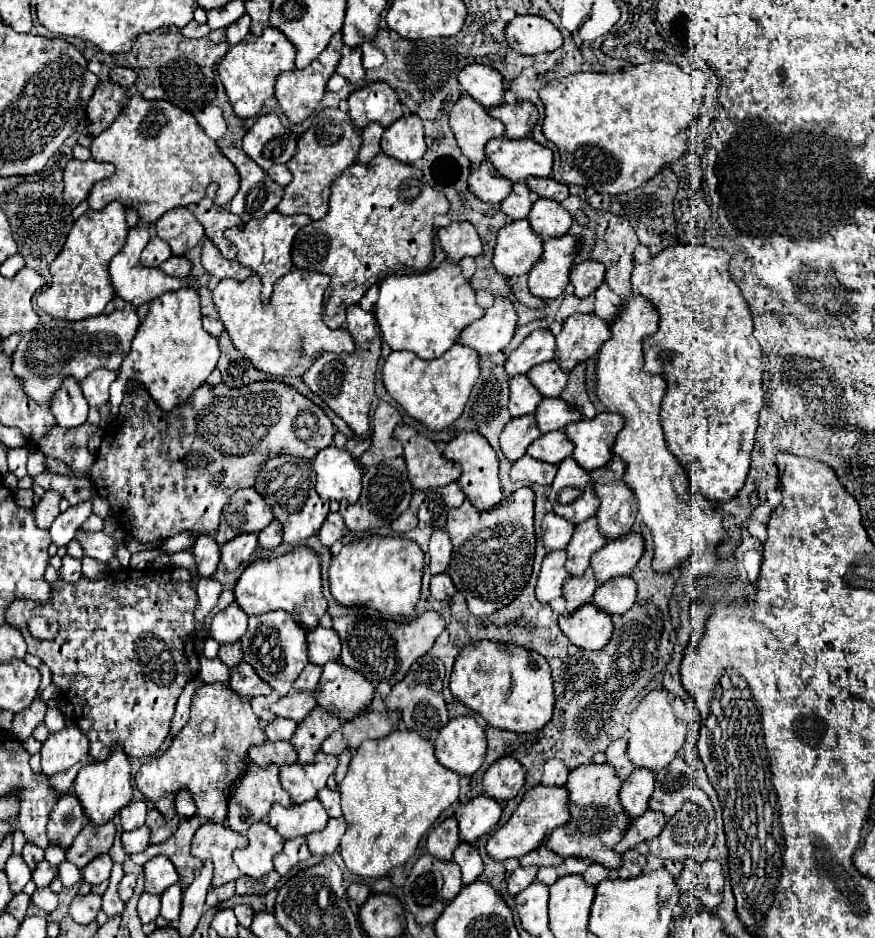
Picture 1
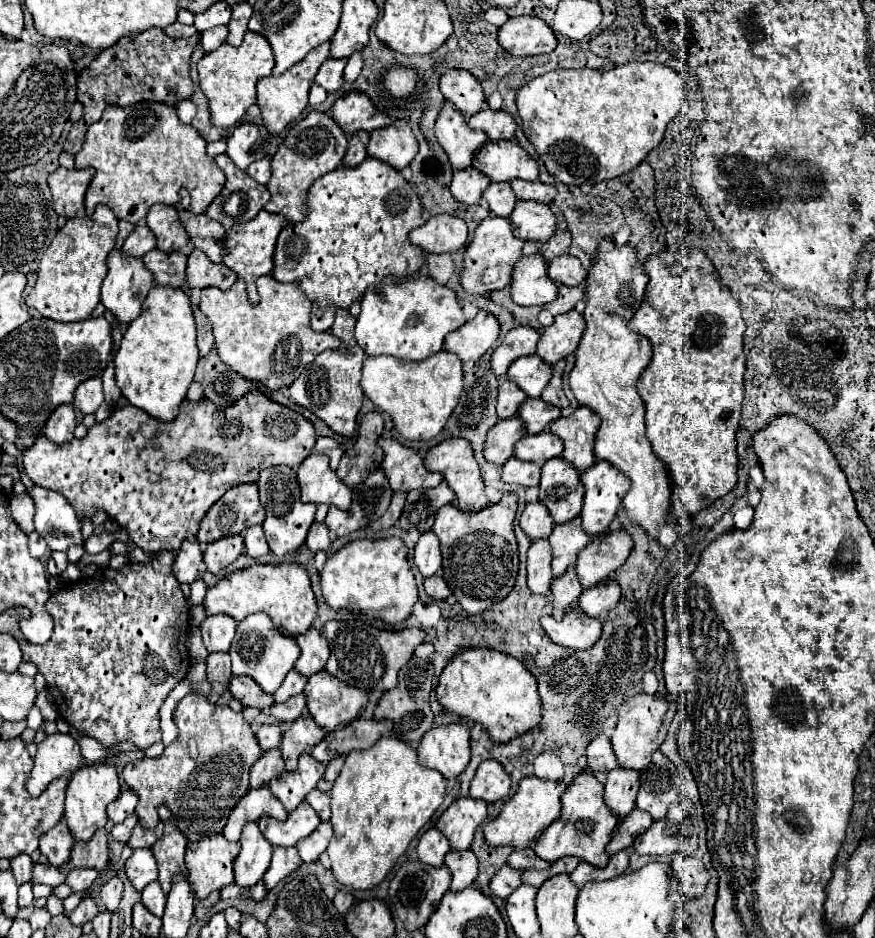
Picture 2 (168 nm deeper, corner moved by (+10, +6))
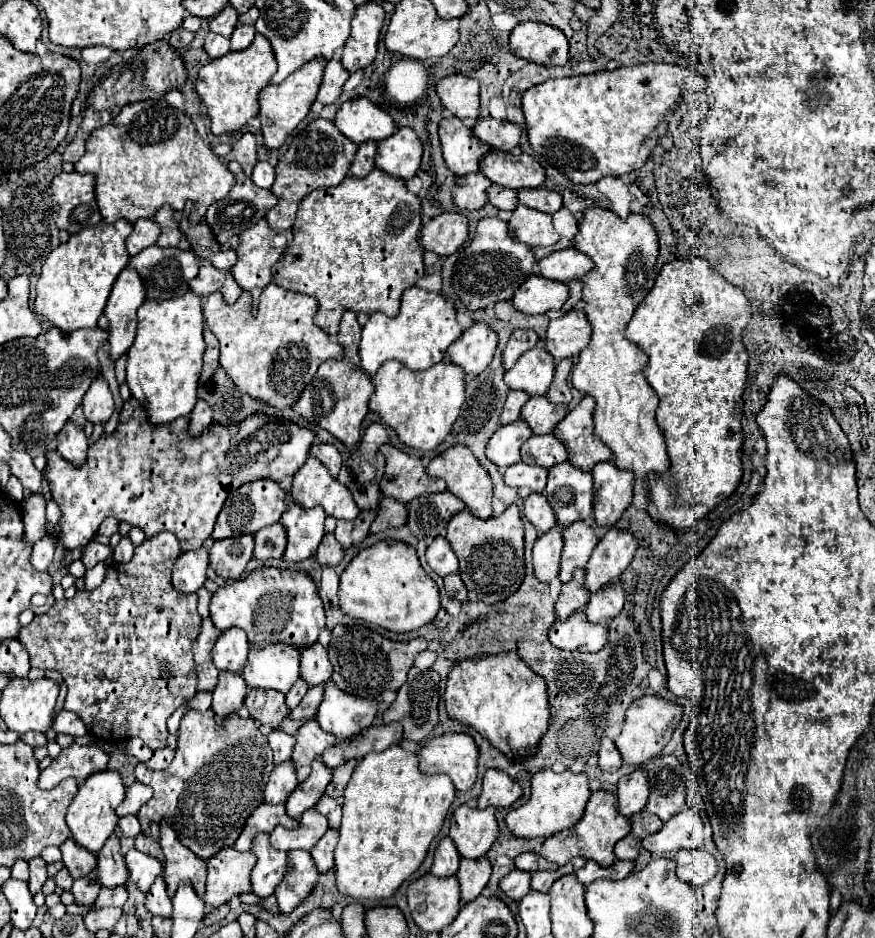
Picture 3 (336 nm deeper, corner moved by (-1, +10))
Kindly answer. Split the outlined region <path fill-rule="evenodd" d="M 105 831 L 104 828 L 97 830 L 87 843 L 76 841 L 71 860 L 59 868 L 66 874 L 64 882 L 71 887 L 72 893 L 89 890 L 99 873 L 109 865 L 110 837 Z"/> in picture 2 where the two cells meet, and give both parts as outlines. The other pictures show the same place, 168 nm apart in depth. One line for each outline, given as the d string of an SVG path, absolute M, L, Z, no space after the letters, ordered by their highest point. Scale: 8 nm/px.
M104 828L97 830L87 843L76 841L71 852L71 860L66 863L66 866L59 868L62 873L69 873L70 870L75 868L103 871L110 861L110 837L105 831Z
M75 868L66 873L66 881L64 882L71 887L72 893L81 893L92 887L95 879L99 877L99 873L94 869Z

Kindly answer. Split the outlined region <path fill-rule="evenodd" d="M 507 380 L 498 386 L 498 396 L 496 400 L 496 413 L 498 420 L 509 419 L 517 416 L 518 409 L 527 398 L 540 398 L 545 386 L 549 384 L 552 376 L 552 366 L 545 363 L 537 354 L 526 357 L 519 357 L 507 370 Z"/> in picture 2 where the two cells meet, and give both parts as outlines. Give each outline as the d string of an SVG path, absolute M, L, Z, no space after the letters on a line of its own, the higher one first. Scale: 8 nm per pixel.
M537 354L519 357L507 370L507 380L511 381L528 398L540 398L552 376L552 366Z
M509 380L503 381L501 386L498 386L498 396L496 400L498 420L517 416L521 403L527 398L524 391L521 391L517 385Z

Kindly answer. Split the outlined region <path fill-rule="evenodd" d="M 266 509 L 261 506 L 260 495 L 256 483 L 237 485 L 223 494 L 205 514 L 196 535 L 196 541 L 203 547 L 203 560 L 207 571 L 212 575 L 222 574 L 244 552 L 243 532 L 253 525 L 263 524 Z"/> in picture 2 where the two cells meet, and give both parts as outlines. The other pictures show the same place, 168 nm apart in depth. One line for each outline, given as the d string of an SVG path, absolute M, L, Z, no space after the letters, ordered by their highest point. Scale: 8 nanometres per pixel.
M256 483L237 485L211 506L195 538L204 547L230 535L243 534L265 519L266 509L261 506Z
M242 534L230 535L203 547L203 560L207 571L212 575L222 574L222 571L231 565L244 552Z

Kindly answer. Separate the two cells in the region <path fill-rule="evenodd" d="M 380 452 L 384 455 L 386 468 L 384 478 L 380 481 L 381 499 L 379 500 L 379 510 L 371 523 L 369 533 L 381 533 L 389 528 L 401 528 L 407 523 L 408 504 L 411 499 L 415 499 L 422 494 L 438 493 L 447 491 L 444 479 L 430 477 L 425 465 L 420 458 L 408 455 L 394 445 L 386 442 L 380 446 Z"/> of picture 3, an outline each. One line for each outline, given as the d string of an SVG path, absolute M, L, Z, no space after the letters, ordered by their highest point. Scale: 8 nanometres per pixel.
M388 442L380 446L380 452L384 455L386 461L384 478L380 481L381 496L393 497L402 501L402 503L409 504L411 499L415 499L422 494L447 491L444 479L430 477L420 458L408 455L402 449L398 449Z
M381 496L379 510L371 523L369 533L381 533L389 528L401 528L407 523L408 504L393 497Z

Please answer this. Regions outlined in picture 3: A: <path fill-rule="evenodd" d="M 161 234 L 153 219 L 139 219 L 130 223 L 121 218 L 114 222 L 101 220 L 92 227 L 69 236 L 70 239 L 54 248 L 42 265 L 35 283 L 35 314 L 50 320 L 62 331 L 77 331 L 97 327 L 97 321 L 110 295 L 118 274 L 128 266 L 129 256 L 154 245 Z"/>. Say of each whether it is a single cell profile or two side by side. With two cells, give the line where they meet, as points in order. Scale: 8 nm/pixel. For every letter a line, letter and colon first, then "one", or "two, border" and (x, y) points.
A: two, border (133, 223), (132, 230), (125, 239), (125, 249), (129, 255)

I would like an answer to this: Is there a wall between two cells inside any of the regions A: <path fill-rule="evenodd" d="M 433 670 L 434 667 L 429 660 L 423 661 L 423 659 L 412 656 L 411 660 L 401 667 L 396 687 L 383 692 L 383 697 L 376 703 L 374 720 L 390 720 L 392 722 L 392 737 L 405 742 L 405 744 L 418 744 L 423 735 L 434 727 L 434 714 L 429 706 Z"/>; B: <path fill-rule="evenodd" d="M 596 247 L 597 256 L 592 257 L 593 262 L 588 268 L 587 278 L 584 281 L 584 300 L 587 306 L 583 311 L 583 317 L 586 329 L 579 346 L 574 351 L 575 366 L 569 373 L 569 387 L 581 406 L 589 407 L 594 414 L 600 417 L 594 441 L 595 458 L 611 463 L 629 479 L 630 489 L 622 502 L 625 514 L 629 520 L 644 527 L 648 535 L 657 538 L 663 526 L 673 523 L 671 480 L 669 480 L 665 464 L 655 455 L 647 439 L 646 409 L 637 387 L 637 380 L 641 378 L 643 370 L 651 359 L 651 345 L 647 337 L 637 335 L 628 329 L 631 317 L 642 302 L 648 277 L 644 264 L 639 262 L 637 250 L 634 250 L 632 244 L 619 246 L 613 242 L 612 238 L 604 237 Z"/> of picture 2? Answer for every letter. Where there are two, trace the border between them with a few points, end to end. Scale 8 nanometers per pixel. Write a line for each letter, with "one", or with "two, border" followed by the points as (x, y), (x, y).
A: one
B: one

